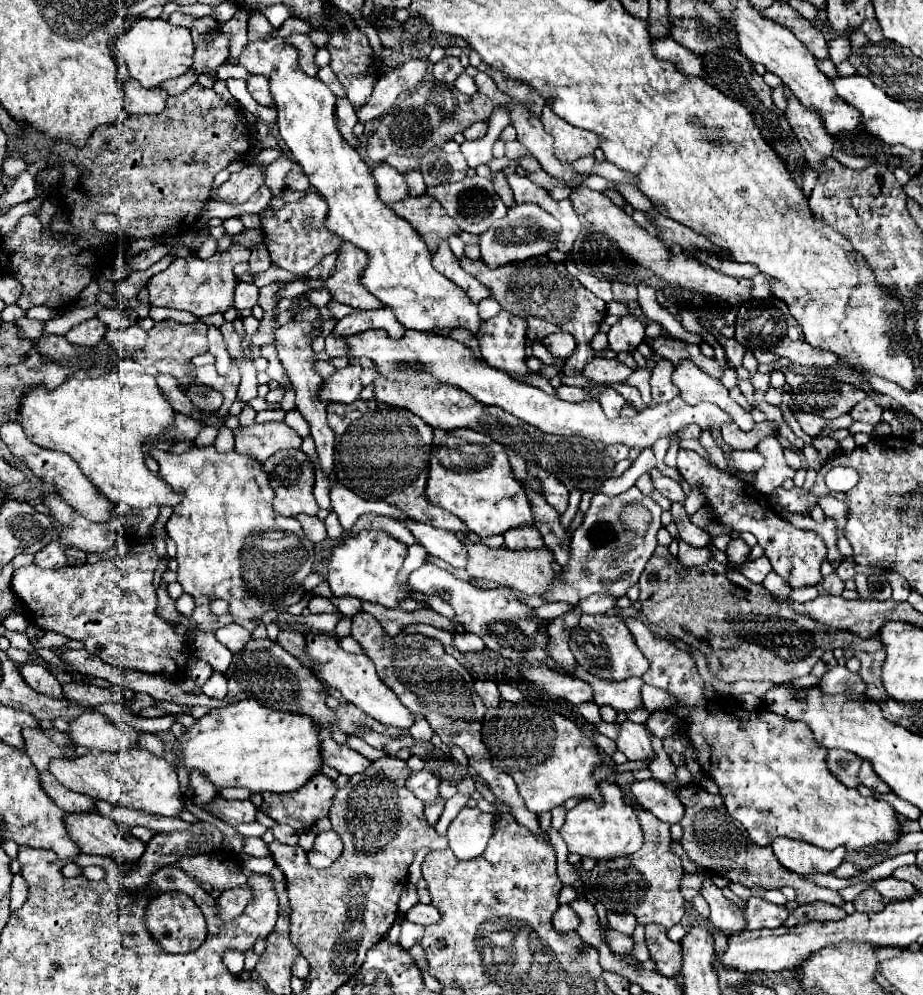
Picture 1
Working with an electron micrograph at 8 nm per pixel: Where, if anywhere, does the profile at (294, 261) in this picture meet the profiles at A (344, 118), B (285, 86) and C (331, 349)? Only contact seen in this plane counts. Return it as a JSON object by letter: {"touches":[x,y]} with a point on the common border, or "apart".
{"A":"apart","B":{"touches":[326,214]},"C":"apart"}

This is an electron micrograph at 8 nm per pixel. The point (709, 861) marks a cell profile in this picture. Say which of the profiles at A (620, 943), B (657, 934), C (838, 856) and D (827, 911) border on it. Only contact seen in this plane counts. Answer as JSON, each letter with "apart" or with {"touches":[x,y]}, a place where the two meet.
{"A":"apart","B":"apart","C":{"touches":[784,865]},"D":{"touches":[822,901]}}

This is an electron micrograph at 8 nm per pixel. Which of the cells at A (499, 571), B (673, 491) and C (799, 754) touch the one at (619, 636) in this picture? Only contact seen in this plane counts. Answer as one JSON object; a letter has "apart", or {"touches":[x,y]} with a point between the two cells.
{"A":"apart","B":"apart","C":{"touches":[635,643]}}

